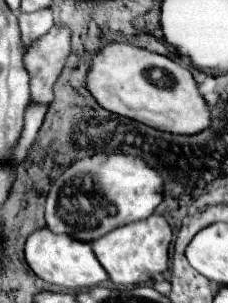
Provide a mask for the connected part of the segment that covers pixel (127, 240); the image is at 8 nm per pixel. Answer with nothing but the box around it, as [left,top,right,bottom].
[93,213,173,287]

